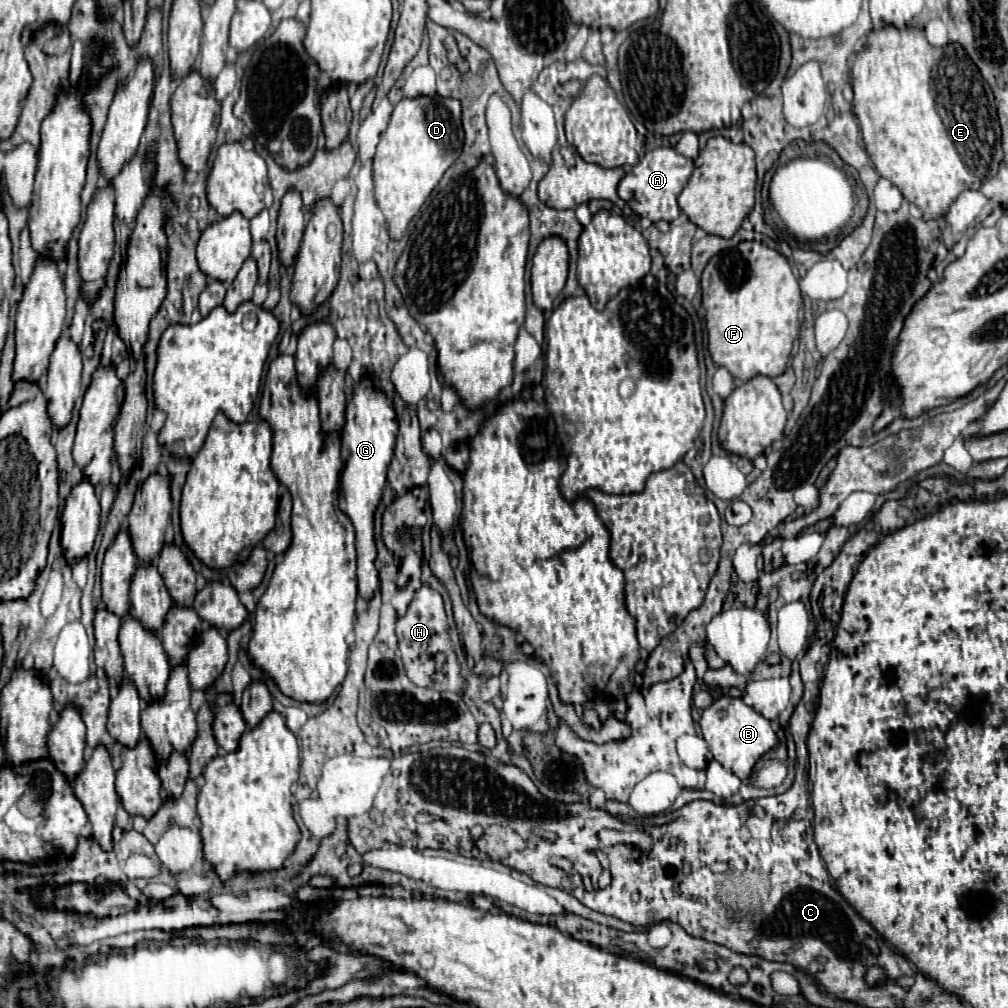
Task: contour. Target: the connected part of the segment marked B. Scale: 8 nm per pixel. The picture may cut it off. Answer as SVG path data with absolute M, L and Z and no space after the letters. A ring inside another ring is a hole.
M721 697L719 701L715 701L711 707L707 707L701 713L699 725L701 725L703 737L709 745L709 751L713 753L715 761L719 761L727 771L735 773L739 779L747 779L751 775L753 765L757 763L757 759L779 743L775 731L771 729L771 723L761 713L757 713L753 707L745 705L743 699ZM717 707L727 709L725 719L717 717Z

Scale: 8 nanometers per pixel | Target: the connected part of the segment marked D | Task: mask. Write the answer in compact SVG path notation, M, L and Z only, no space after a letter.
M417 97L401 99L389 119L389 127L381 135L373 157L373 183L375 199L381 207L391 239L401 239L413 215L421 209L431 195L443 173L461 155L463 127L461 103L457 99Z

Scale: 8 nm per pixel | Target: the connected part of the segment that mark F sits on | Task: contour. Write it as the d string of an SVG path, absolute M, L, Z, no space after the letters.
M741 241L733 249L725 249L711 257L701 277L703 307L707 311L707 331L709 331L709 353L715 365L723 365L733 377L747 381L755 375L777 377L787 369L787 357L791 353L793 341L799 337L797 311L803 303L797 277L789 261L775 249L759 241Z

